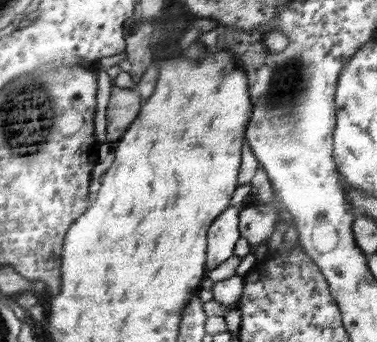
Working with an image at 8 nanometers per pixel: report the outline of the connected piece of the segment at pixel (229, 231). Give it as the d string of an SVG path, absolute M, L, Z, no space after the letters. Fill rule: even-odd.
M241 205L225 209L208 230L208 267L213 270L221 262L233 255L236 242L240 238L238 229Z

